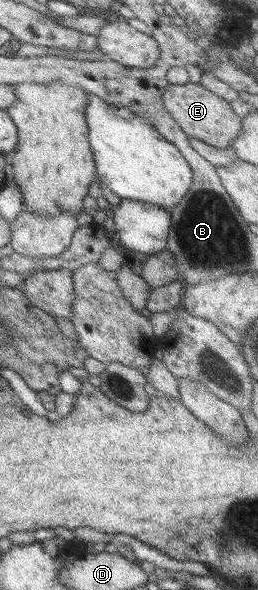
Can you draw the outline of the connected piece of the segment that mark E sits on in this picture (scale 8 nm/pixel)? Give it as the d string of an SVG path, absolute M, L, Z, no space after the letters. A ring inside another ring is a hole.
M192 82L187 85L169 84L163 93L162 104L190 139L204 141L213 147L226 148L240 132L242 117L233 111L229 102L200 84Z

